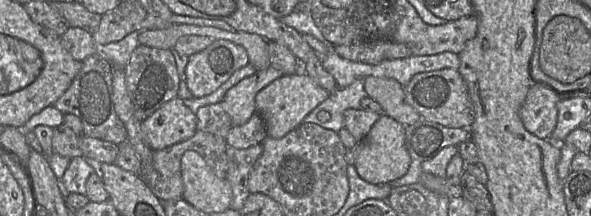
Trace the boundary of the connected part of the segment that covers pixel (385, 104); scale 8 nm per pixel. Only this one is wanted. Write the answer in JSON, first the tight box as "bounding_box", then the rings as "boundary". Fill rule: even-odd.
{"bounding_box":[364,76,421,125],"boundary":[[[368,76],[364,78],[367,97],[379,103],[385,115],[402,125],[412,125],[421,115],[406,101],[404,87],[395,79]]]}

